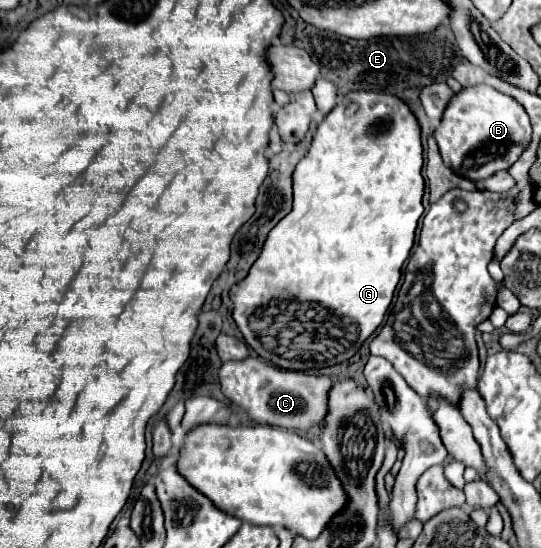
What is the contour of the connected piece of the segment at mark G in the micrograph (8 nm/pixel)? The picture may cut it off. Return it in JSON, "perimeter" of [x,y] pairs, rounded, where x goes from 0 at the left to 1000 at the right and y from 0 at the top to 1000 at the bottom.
{"perimeter":[[[651,166],[643,170],[591,224],[573,276],[551,294],[543,316],[540,316],[540,341],[543,341],[543,370],[540,385],[514,403],[514,411],[495,425],[488,451],[481,458],[481,469],[470,476],[462,487],[458,502],[440,513],[425,527],[425,546],[433,549],[433,586],[440,600],[447,604],[455,626],[495,662],[518,670],[518,673],[536,673],[536,677],[573,677],[573,673],[591,673],[591,670],[610,670],[621,662],[632,662],[647,655],[665,630],[695,604],[695,597],[706,589],[713,564],[725,553],[728,527],[739,513],[739,491],[747,476],[758,465],[758,454],[765,447],[765,422],[773,411],[773,400],[784,385],[780,378],[780,352],[784,352],[784,327],[776,319],[780,312],[780,257],[776,257],[776,228],[762,203],[747,192],[747,184],[736,184],[728,173],[713,170],[688,170],[688,166]]]}

